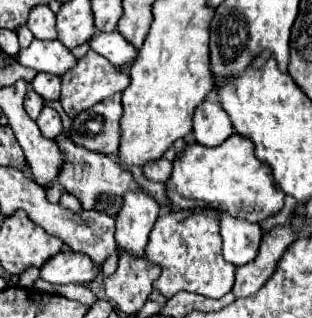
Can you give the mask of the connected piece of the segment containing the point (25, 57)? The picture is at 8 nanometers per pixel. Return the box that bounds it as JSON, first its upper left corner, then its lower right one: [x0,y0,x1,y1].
[16,38,76,76]

